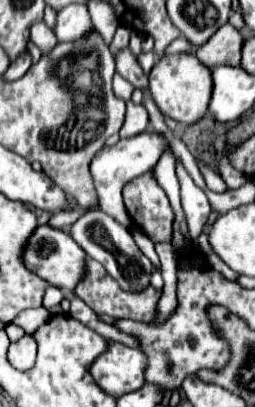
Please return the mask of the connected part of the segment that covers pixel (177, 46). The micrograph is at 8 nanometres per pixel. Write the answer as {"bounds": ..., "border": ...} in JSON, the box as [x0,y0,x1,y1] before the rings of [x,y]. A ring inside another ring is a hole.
{"bounds":[165,37,193,55],"border":[[[177,37],[175,41],[171,41],[167,47],[165,47],[165,55],[173,55],[173,53],[181,53],[181,51],[193,51],[193,47],[183,41],[181,37]]]}

